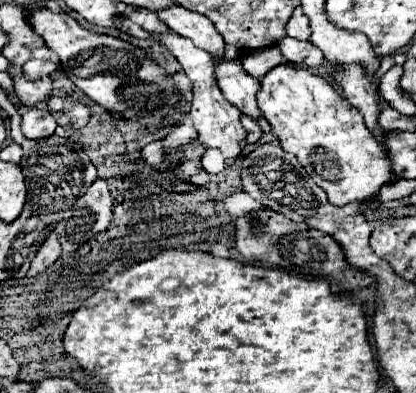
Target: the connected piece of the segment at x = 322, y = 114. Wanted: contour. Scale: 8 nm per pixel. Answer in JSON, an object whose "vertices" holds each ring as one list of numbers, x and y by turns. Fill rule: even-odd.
{"vertices":[[283,61,265,73,257,93,263,117,269,121,281,147,293,153,311,177,321,179,315,183,327,193,333,205,373,201,381,185,395,181,385,159,385,149,369,133,361,115,323,77,297,67]]}

